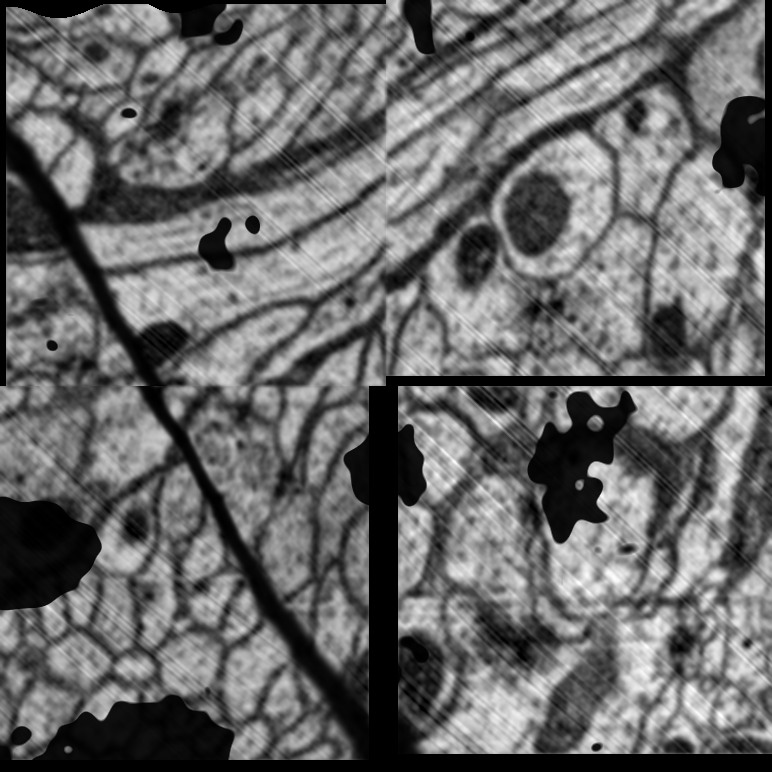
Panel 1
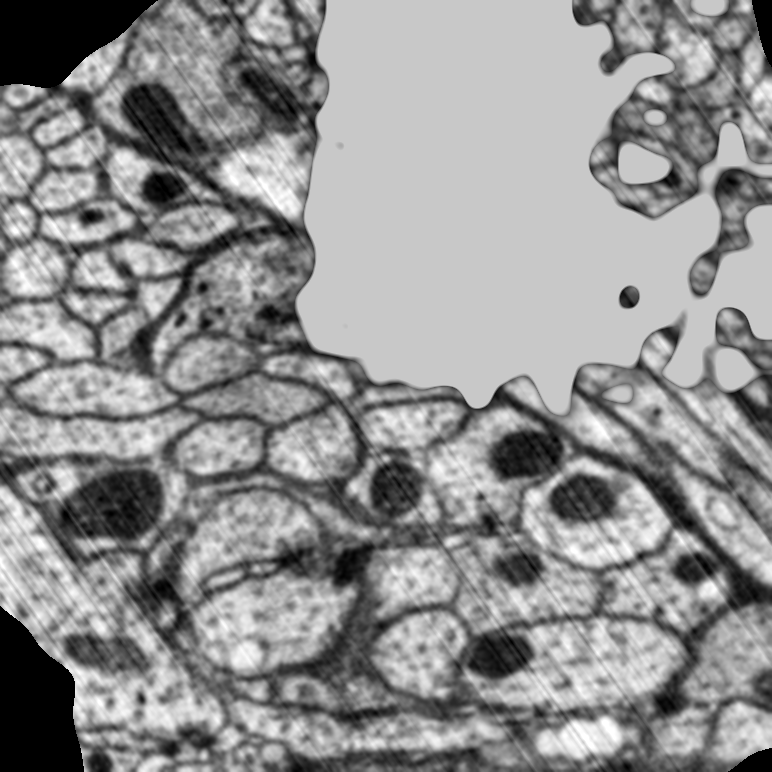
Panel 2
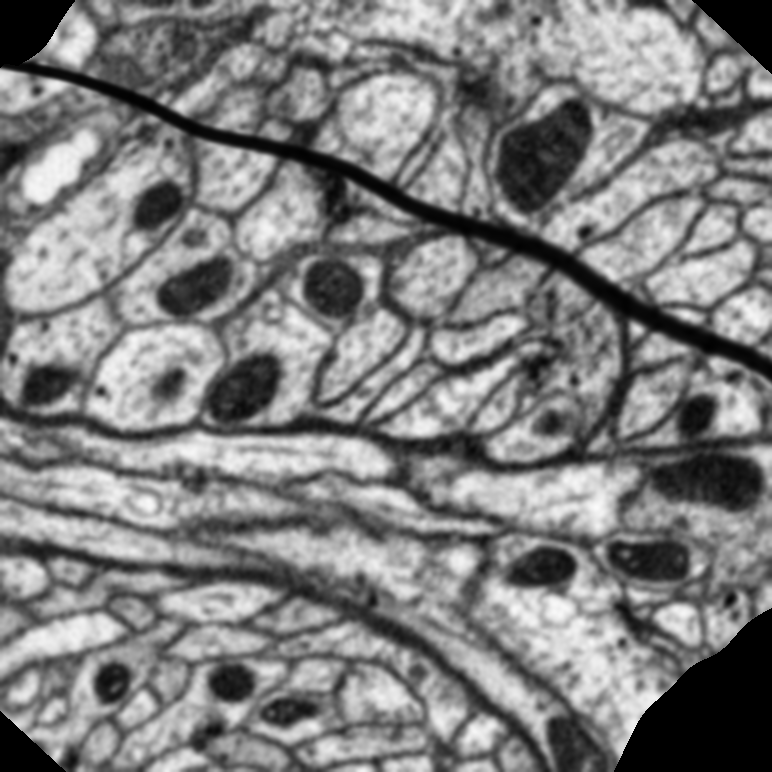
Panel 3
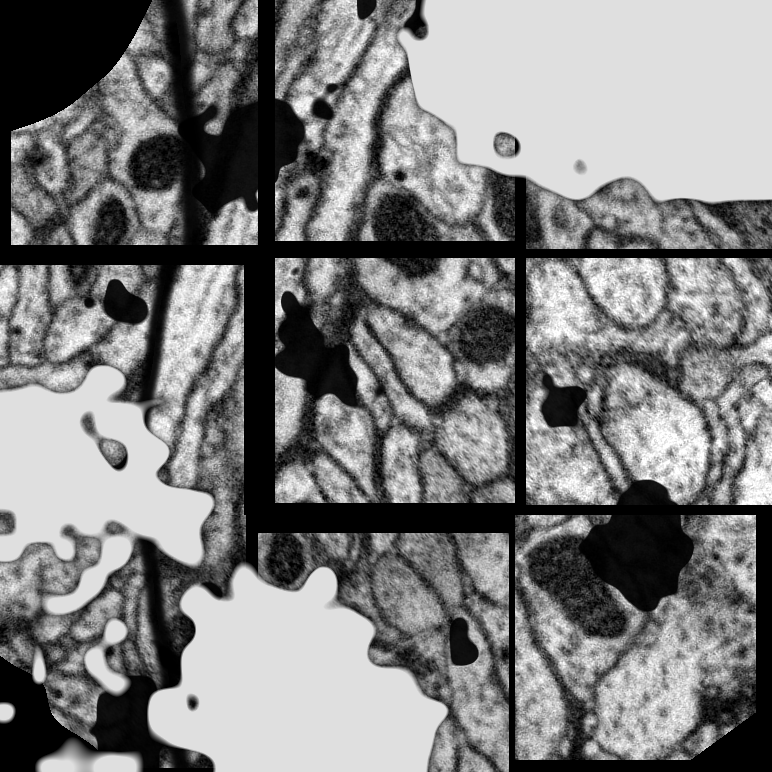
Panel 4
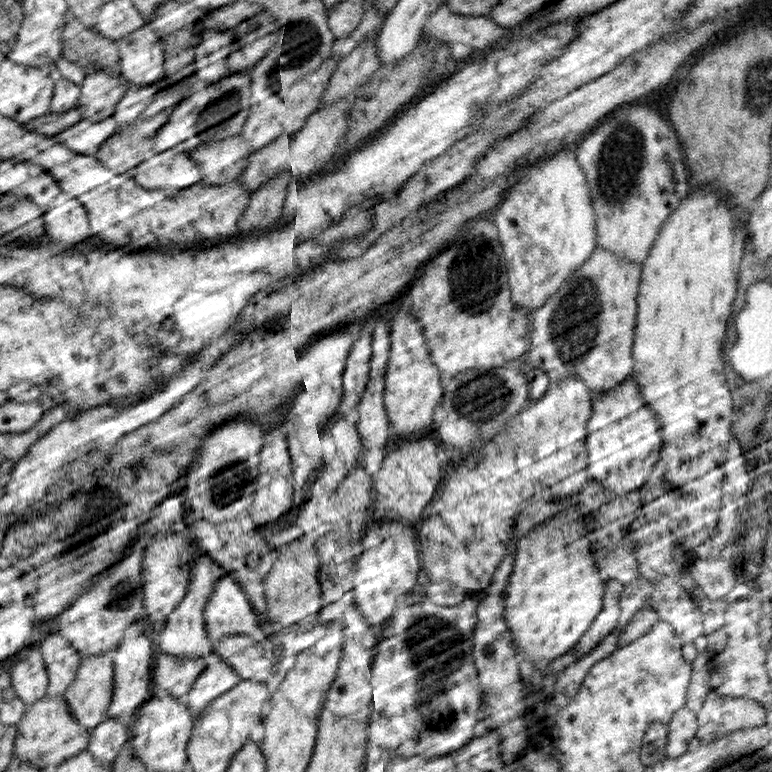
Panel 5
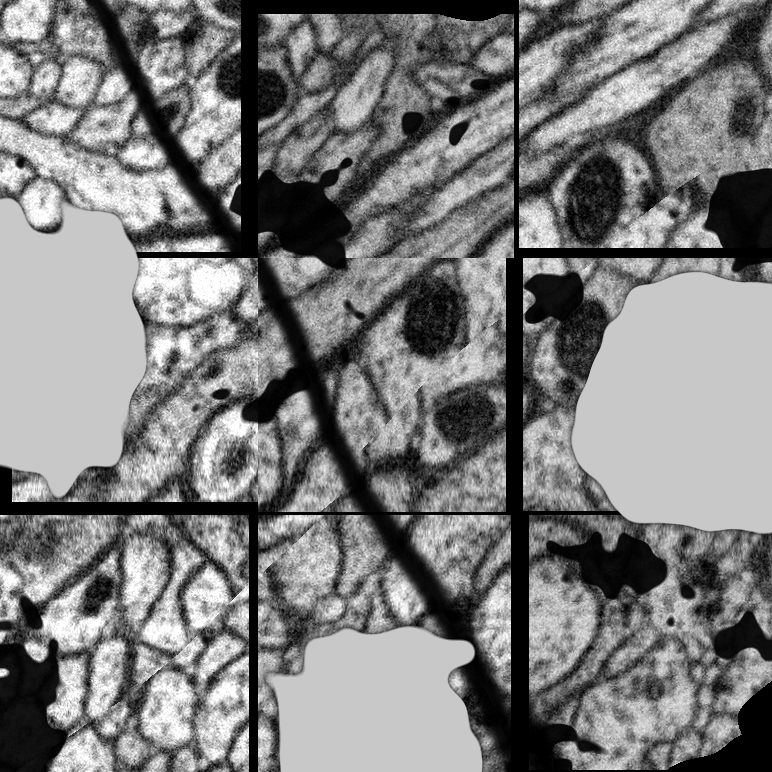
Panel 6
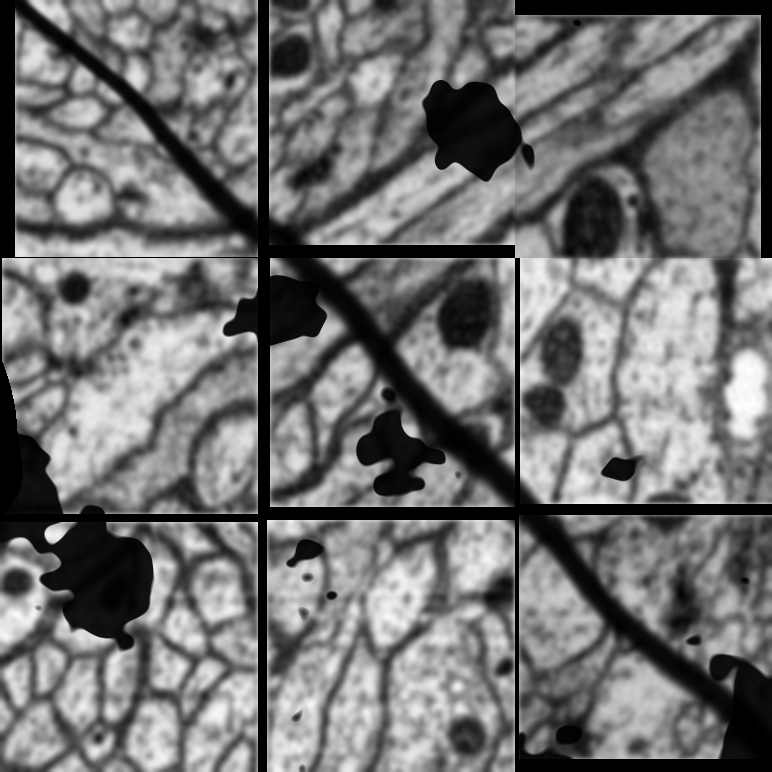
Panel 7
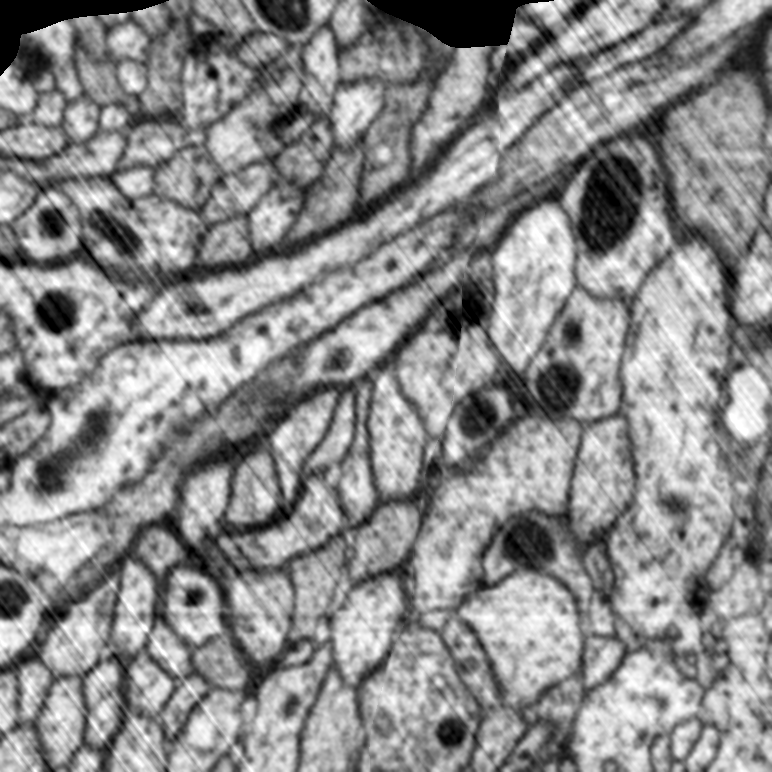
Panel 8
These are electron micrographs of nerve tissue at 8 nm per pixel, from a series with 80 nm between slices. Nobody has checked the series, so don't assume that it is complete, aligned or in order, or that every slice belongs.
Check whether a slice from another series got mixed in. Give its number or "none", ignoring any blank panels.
none

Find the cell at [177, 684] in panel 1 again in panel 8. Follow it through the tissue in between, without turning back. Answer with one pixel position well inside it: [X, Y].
[138, 761]

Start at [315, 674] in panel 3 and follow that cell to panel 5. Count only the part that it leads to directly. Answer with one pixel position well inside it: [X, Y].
[223, 162]

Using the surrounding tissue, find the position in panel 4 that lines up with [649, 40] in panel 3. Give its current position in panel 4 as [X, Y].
[665, 707]

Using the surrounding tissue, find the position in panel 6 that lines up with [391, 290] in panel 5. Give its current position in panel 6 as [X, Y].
[347, 329]

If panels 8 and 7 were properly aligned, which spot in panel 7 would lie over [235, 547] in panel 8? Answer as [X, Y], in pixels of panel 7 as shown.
[249, 530]

